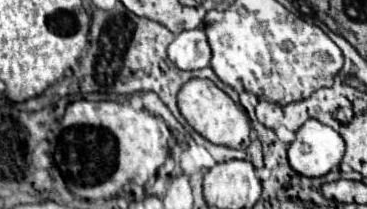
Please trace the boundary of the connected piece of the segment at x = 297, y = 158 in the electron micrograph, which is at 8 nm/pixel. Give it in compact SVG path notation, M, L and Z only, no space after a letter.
M311 118L297 130L295 140L289 144L287 160L297 174L321 178L341 164L343 154L345 142L339 132Z

